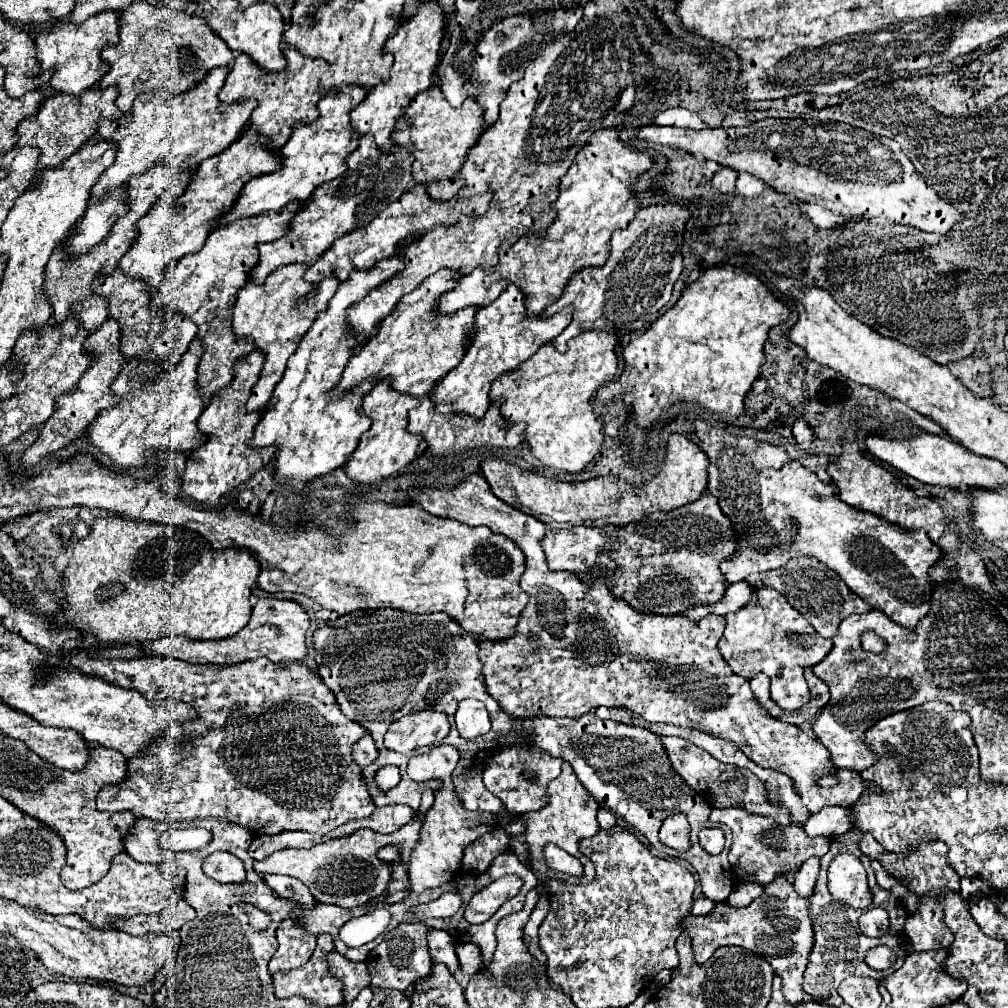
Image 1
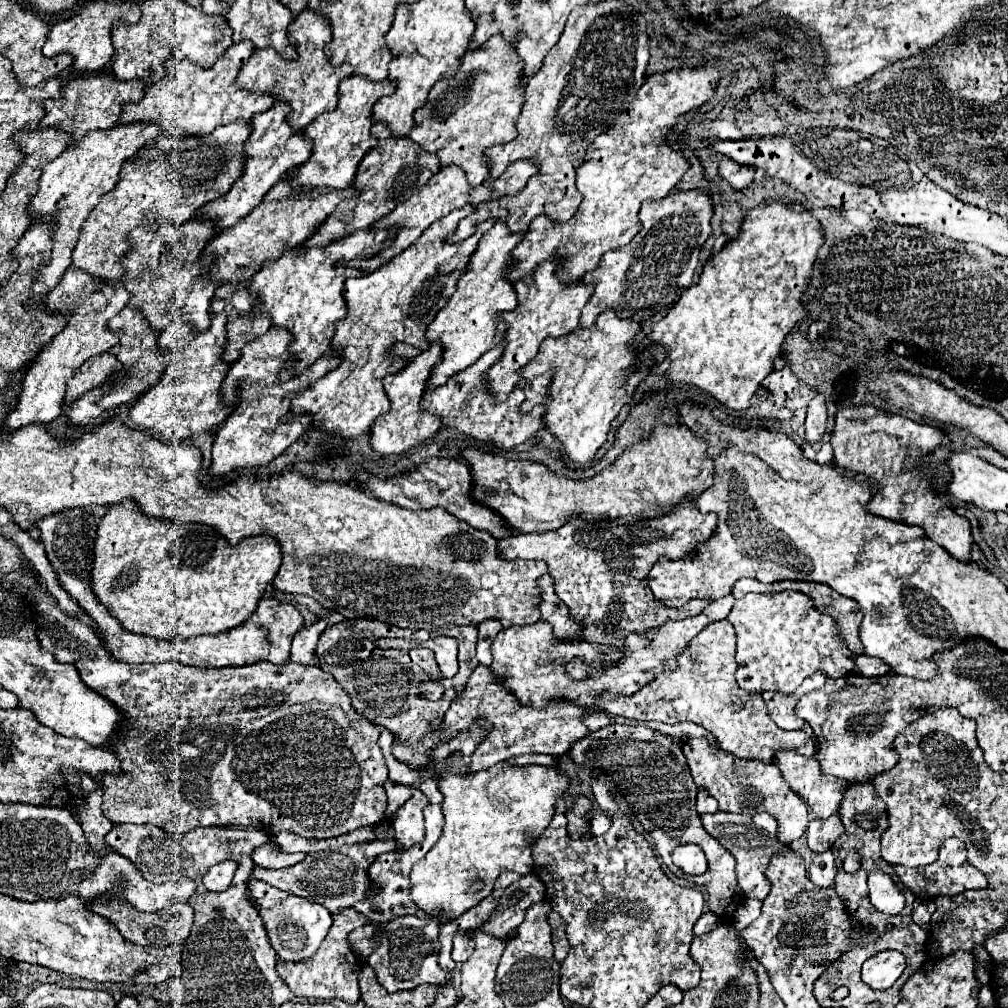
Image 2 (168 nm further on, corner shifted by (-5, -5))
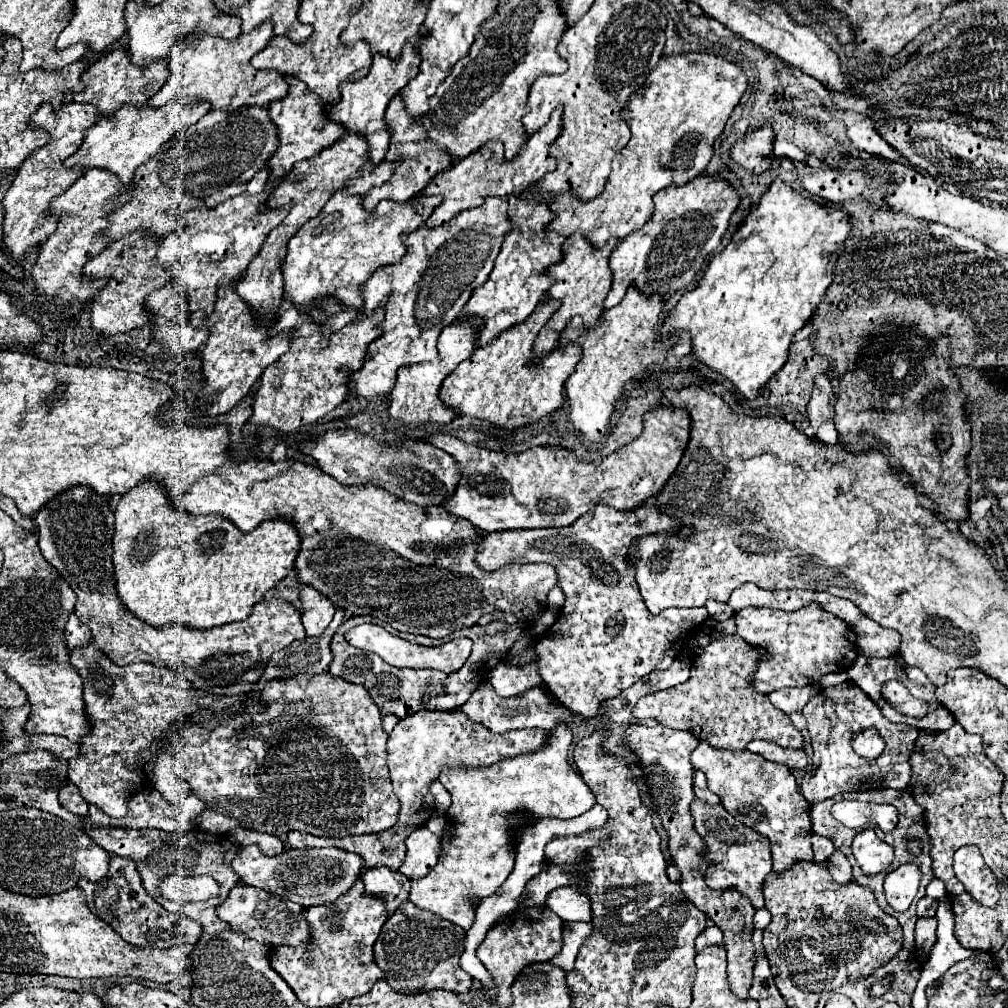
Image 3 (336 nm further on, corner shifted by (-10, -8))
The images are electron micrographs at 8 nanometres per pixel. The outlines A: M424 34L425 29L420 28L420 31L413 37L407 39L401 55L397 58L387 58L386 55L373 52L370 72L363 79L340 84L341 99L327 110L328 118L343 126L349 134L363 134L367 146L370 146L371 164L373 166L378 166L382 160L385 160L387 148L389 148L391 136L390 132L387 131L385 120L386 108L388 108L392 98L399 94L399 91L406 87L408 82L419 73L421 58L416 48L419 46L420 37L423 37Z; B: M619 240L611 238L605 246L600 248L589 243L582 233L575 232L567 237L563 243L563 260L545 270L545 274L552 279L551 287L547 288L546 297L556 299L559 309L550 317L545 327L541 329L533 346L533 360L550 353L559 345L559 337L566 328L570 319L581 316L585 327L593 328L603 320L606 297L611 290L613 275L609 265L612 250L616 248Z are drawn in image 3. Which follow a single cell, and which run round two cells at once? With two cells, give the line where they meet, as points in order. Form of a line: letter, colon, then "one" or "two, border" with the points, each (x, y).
A: one
B: one

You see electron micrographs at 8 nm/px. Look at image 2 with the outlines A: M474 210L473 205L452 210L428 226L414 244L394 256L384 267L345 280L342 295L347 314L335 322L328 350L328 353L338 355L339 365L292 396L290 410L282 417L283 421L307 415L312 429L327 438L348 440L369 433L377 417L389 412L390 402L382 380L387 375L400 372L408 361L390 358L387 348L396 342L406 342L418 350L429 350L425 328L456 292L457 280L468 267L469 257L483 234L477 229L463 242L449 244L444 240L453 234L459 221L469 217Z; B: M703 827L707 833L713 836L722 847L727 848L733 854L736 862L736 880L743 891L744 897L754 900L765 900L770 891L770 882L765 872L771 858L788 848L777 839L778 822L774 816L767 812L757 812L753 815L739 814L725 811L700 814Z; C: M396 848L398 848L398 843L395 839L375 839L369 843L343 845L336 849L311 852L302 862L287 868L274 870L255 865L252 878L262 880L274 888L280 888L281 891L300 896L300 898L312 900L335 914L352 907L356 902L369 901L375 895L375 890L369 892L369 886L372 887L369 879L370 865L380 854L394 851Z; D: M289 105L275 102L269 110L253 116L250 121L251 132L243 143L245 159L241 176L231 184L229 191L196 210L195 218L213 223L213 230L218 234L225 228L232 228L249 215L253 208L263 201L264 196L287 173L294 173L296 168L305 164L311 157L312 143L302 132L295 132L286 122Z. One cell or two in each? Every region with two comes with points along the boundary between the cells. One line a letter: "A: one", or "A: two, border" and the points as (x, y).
A: one
B: one
C: one
D: one

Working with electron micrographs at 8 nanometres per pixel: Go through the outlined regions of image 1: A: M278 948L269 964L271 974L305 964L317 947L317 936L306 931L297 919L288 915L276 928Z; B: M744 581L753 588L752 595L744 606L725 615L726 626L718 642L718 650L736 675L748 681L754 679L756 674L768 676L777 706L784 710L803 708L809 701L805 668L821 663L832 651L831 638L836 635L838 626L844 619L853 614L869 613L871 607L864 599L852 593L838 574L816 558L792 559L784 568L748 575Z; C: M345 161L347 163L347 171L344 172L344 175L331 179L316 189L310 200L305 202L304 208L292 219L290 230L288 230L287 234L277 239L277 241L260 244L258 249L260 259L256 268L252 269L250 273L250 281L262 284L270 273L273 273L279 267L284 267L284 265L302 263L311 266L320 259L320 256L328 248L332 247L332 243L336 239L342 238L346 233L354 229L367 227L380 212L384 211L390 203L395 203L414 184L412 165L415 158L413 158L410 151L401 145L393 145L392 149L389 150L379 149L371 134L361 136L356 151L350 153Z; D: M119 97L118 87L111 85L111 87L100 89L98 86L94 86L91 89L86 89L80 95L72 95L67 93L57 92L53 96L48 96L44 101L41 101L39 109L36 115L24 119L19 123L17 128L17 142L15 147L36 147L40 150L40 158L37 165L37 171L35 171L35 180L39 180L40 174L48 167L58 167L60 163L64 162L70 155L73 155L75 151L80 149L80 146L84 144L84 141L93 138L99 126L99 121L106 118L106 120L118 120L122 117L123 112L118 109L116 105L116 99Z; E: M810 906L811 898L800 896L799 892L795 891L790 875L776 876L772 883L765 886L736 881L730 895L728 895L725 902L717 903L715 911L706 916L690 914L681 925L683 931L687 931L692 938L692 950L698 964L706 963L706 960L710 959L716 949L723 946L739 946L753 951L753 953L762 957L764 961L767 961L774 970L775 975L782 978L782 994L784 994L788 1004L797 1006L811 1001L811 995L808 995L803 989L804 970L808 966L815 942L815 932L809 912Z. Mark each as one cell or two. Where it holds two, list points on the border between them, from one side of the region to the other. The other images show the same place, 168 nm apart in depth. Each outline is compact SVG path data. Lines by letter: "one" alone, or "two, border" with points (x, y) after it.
A: one
B: two, border (753, 588), (770, 586), (777, 590), (821, 636), (830, 638)
C: one
D: one
E: two, border (763, 886), (761, 892), (742, 907), (733, 907), (724, 903)

